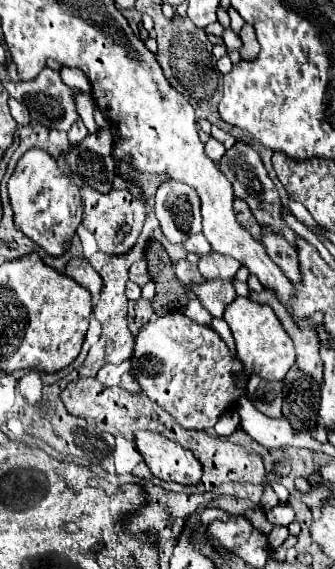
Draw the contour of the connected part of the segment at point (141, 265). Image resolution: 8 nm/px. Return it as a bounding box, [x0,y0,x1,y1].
[129,259,150,288]

